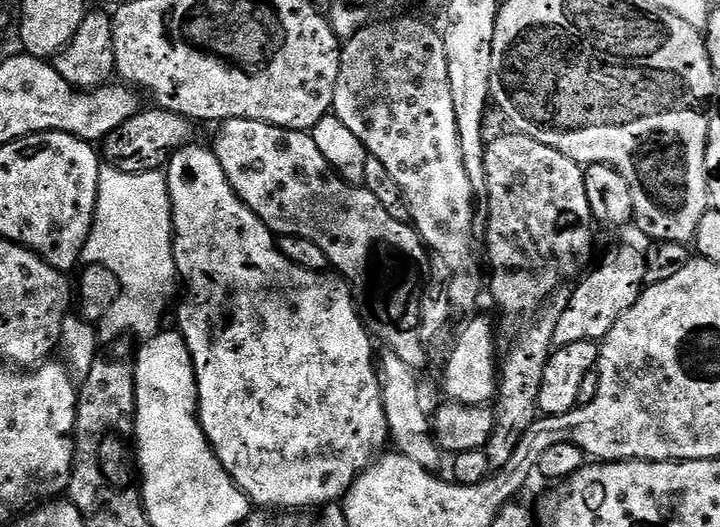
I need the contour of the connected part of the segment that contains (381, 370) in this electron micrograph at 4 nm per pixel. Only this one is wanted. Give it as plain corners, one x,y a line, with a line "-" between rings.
385,354
384,357
379,357
378,375
391,447
400,455
422,466
427,472
439,473
446,460
431,433
429,413
424,413
424,408
420,405
420,384
416,381
417,373
406,367
397,356

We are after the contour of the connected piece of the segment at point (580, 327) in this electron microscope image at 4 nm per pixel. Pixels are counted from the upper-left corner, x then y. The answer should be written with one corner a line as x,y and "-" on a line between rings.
620,248
605,258
576,289
564,308
564,313
552,324
552,343
556,348
570,346
570,342
601,341
614,322
638,302
644,283
644,257
641,249

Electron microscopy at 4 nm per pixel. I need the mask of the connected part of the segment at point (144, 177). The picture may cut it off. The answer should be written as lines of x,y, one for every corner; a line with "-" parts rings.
111,166
101,167
96,213
82,260
85,265
98,264
102,268
108,268
115,276
116,284
124,280
124,300
120,300
120,304
112,304
104,319
99,321
98,328
102,335
110,336
109,338
147,338
161,331
164,291
171,286
172,279
175,281
178,276
172,257
172,203
168,193
168,178
163,171
123,172

